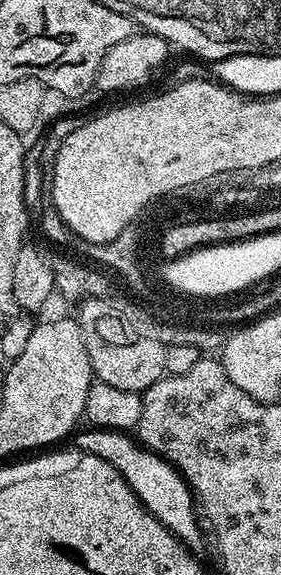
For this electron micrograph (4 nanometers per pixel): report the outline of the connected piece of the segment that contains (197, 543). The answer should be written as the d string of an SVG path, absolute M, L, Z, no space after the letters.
M90 427L85 430L79 430L73 436L73 439L75 438L72 442L73 446L79 452L100 457L108 461L108 465L115 467L124 477L124 481L128 481L132 493L136 493L136 497L145 505L148 513L152 513L156 521L160 521L181 543L184 543L191 555L202 557L206 551L206 543L208 547L208 539L204 534L199 512L196 510L194 492L182 478L178 468L157 455L155 451L151 451L149 447L143 447L137 438L129 434L121 431L106 431L102 427Z

